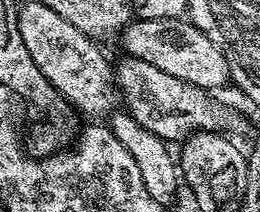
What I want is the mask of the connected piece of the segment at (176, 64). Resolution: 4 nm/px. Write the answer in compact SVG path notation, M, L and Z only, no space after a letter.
M184 17L134 20L120 31L119 38L128 57L147 60L147 64L153 64L193 86L216 92L224 82L230 81L231 71L223 52L219 52L219 48L215 48L215 44L211 44L211 40L207 40L207 36Z

